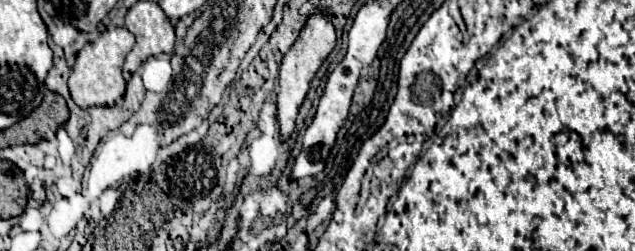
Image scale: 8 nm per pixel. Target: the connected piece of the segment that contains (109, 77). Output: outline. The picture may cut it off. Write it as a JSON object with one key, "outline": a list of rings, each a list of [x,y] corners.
{"outline":[[[109,27],[95,41],[87,43],[79,53],[69,77],[69,91],[79,107],[93,105],[115,105],[125,93],[125,79],[121,75],[121,65],[125,55],[133,49],[135,37],[125,27]]]}

